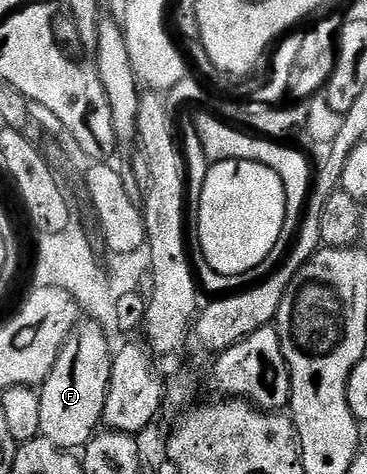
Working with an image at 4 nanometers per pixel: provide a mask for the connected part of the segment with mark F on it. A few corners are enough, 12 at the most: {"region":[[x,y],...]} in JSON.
{"region":[[82,319],[39,388],[39,426],[81,450],[103,424],[113,358]]}

